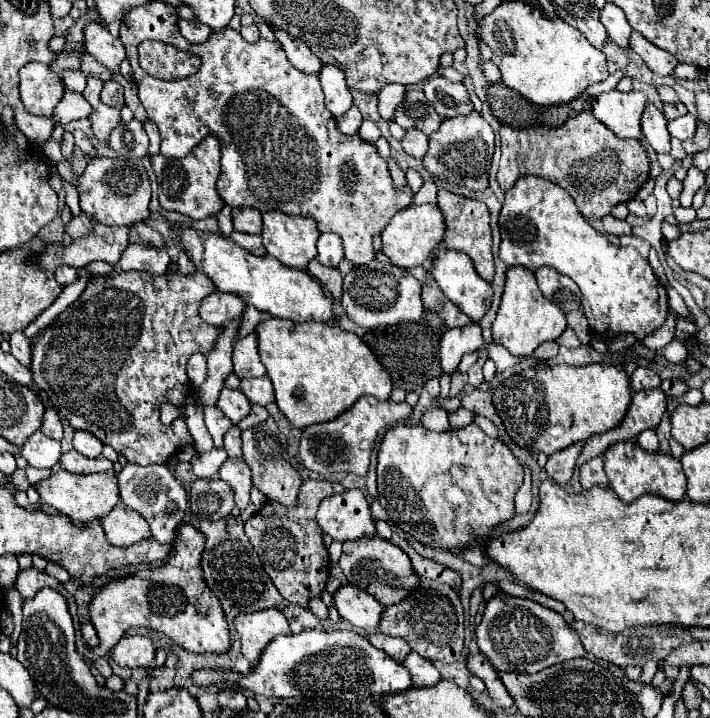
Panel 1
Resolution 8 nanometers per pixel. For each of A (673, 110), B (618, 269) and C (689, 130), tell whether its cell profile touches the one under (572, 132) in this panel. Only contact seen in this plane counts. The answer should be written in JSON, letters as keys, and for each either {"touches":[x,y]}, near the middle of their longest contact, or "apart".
{"A":"apart","B":{"touches":[555,185]},"C":"apart"}

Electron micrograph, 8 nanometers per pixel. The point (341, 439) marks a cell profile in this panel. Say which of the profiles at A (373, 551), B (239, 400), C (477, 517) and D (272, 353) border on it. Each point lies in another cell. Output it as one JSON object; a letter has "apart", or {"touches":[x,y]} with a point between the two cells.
{"A":"apart","B":"apart","C":{"touches":[400,422]},"D":{"touches":[347,410]}}

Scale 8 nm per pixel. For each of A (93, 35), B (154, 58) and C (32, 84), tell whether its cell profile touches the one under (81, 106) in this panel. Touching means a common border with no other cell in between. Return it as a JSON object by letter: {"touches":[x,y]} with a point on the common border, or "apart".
{"A":"apart","B":"apart","C":{"touches":[57,104]}}

